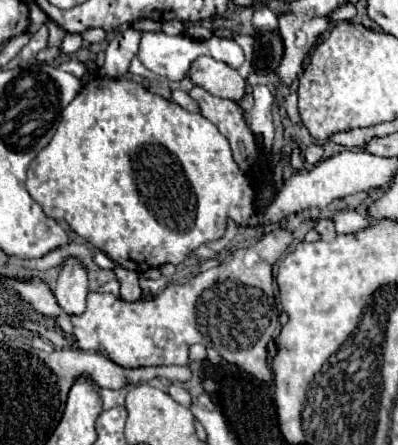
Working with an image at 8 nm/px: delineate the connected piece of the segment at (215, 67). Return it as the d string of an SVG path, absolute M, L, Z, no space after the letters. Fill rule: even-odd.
M210 56L196 58L188 70L188 76L194 86L204 88L218 98L230 98L238 102L246 92L244 78L234 68L228 68L228 64Z

